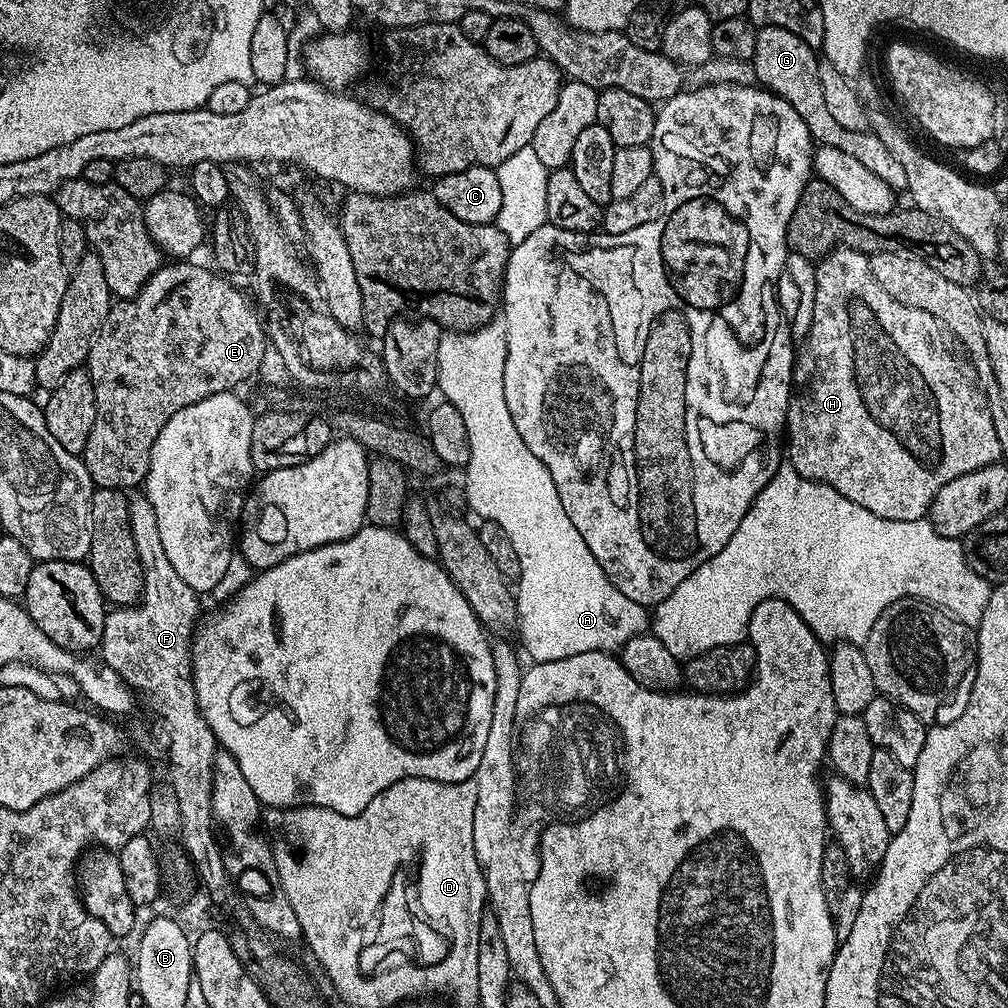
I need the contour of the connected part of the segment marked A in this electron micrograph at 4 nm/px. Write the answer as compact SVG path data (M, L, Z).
M489 322L470 332L448 330L438 342L438 392L458 410L468 436L469 460L462 472L468 507L481 516L481 521L497 524L518 554L520 589L517 587L514 592L516 615L518 633L528 651L529 661L541 664L587 652L619 653L630 638L649 631L649 609L638 602L630 602L622 590L613 586L594 554L590 554L590 546L582 542L582 534L574 530L574 522L570 522L566 510L562 510L562 498L558 498L554 478L550 478L546 466L526 450L526 442L522 442L522 434L518 434L514 418L510 418L510 406L506 406L504 371L507 353L504 325L500 322Z

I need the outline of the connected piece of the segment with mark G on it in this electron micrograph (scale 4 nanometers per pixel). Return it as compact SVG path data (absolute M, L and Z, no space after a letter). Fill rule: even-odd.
M782 26L757 27L754 54L750 63L756 72L757 81L767 91L780 96L786 102L790 102L790 106L794 106L794 110L798 110L798 118L802 118L802 122L806 122L806 130L812 135L812 139L817 145L834 146L834 150L842 150L842 154L851 154L854 158L858 158L858 162L862 162L862 166L866 166L866 170L870 170L870 174L876 174L878 178L882 178L882 182L886 182L892 189L907 189L906 170L902 170L902 165L899 162L894 162L894 154L890 154L890 150L886 150L886 146L873 132L845 126L840 120L830 116L830 109L826 106L826 98L822 98L822 82L818 78L820 60L817 49L802 42L802 38L798 38L798 34L790 34L790 30L782 30Z

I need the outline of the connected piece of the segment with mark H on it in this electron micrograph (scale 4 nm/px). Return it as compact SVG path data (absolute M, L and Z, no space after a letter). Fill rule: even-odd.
M837 247L828 253L816 264L816 289L814 290L814 320L808 331L806 339L803 341L804 349L797 351L794 356L794 372L797 377L812 376L808 380L808 385L804 389L797 391L792 399L788 401L788 419L786 421L786 460L794 466L794 470L798 470L798 474L807 480L817 480L820 484L830 486L834 490L838 490L838 494L842 494L846 498L850 498L850 502L854 502L858 506L862 506L862 510L870 510L870 514L874 514L878 518L886 518L887 520L901 520L902 522L910 522L911 520L923 520L928 515L928 505L932 503L932 499L938 494L938 490L942 490L942 486L946 486L946 482L954 482L954 478L958 478L962 474L970 474L974 470L984 468L988 464L995 464L1000 460L1000 447L998 446L998 434L994 434L994 418L990 418L990 410L985 393L979 384L976 383L976 373L972 371L971 363L966 359L965 353L962 351L956 335L944 327L942 322L938 322L938 318L934 318L934 314L926 314L926 310L918 310L914 306L906 306L902 302L898 302L894 298L890 298L890 294L886 294L886 290L882 290L882 286L878 286L878 282L874 278L874 274L870 270L870 262L868 256L862 252L856 252L853 248Z

